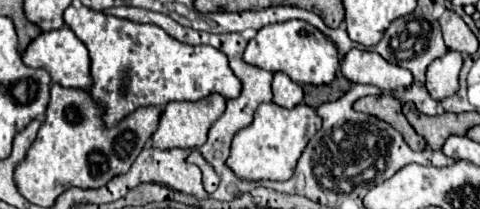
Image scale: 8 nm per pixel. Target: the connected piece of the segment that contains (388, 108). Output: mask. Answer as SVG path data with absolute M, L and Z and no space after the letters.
M392 94L382 96L364 96L354 104L356 112L372 114L390 126L394 126L406 140L406 144L412 150L426 150L426 140L414 132L414 128L408 124L406 116L402 114L402 104Z

